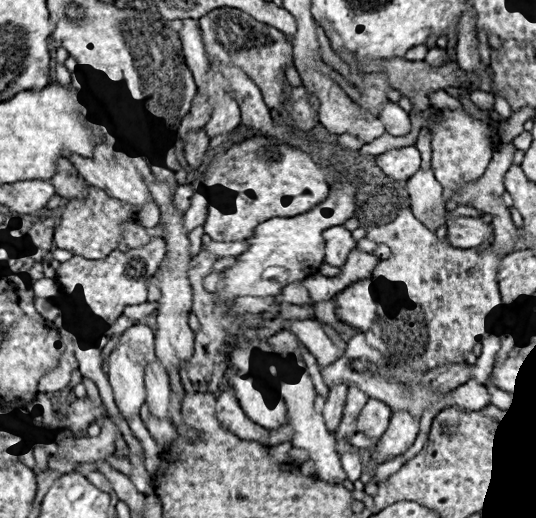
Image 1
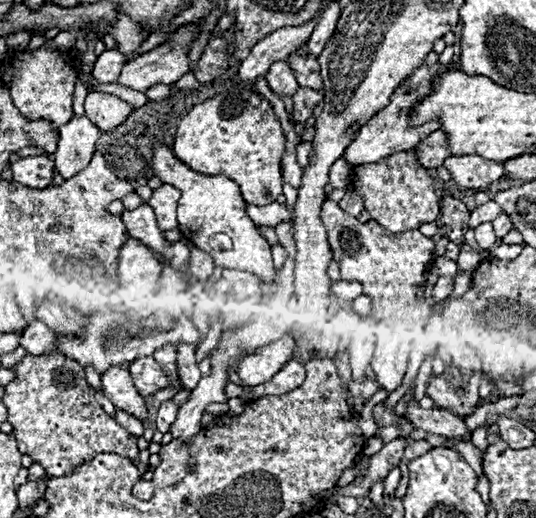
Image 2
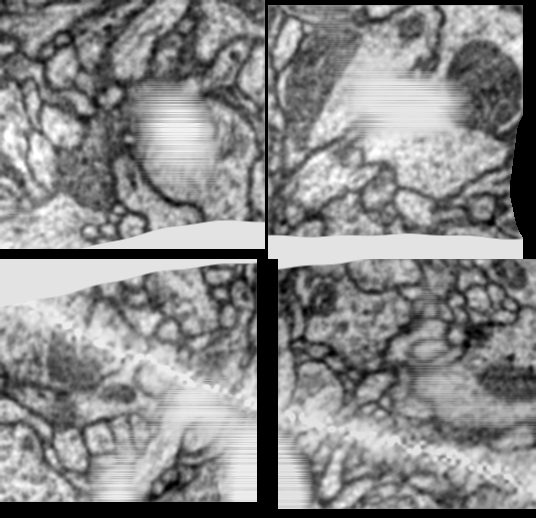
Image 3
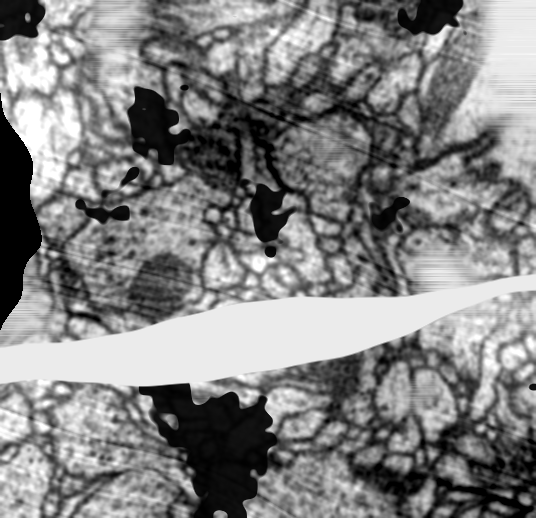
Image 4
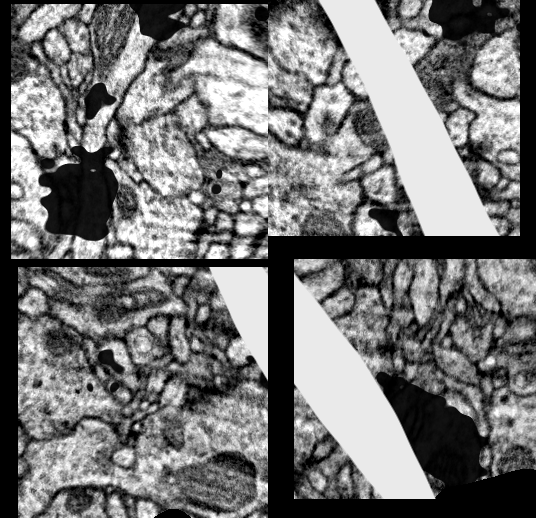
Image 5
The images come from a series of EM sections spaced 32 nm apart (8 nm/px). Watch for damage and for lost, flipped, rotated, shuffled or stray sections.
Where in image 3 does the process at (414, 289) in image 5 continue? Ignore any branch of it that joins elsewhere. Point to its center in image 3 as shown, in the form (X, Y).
(316, 385)

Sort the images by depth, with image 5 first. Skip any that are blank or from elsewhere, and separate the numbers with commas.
5, 2, 1, 3, 4

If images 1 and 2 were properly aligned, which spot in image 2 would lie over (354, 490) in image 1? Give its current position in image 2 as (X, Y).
(161, 442)

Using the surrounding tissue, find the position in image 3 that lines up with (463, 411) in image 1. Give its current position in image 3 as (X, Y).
(8, 424)

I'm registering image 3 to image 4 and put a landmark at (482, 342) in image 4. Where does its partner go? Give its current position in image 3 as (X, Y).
(388, 338)

